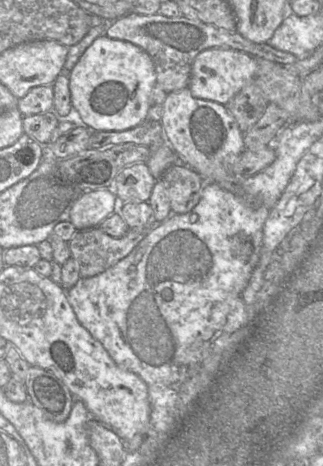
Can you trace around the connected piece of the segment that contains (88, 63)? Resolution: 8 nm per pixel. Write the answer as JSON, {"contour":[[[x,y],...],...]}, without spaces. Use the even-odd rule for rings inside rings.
{"contour":[[[106,35],[93,41],[69,76],[72,106],[85,126],[96,131],[125,131],[147,120],[150,96],[156,85],[150,55],[135,44]]]}

